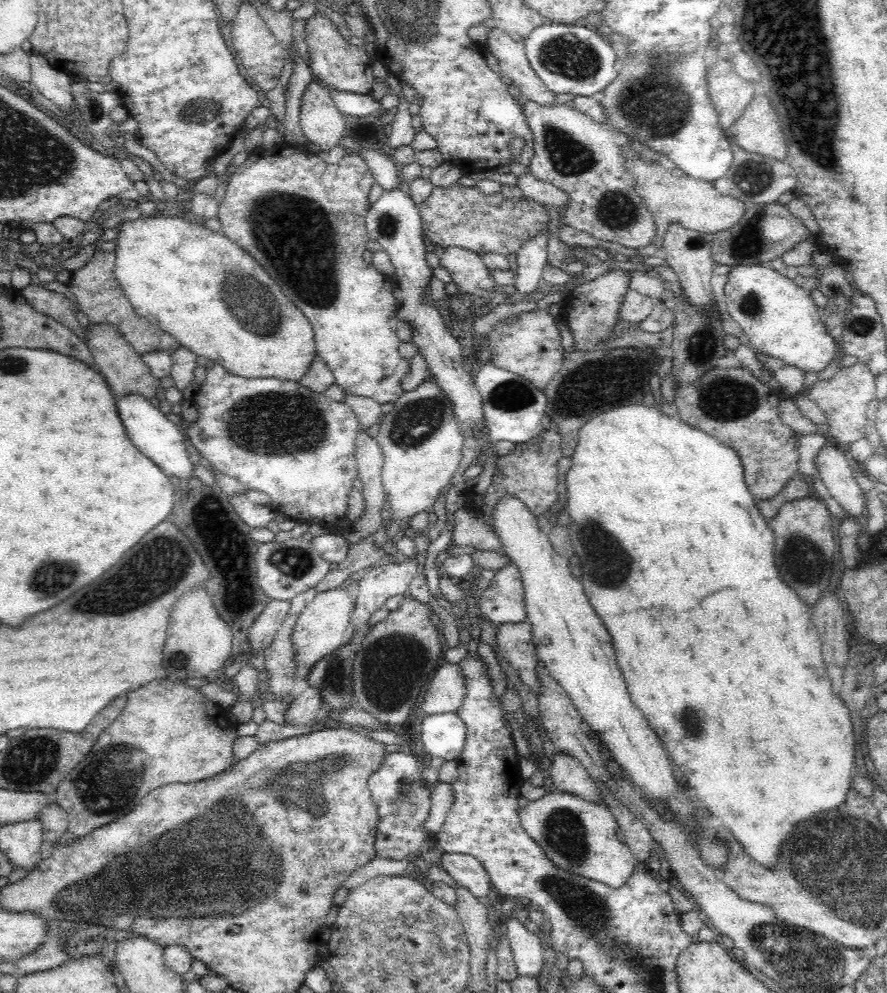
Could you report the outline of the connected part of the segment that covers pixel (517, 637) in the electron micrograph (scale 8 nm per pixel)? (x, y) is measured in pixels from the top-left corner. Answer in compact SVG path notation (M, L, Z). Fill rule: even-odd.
M526 620L518 624L501 624L496 627L496 638L502 658L510 664L520 683L540 698L541 680L537 675L539 656L532 636L532 624Z

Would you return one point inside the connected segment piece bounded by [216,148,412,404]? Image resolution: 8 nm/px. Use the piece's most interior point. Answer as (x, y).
(304, 220)

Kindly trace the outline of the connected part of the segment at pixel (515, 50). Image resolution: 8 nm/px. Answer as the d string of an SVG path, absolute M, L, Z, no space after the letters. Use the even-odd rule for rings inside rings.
M486 23L484 47L498 60L500 74L511 80L512 90L520 99L533 100L539 105L554 104L554 93L536 75L526 55L523 43L516 42L491 23Z

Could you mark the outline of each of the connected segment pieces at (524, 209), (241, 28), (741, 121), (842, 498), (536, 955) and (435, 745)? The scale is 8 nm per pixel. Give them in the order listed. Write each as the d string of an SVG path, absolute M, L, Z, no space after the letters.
M458 183L434 186L430 196L417 205L423 233L432 244L440 247L440 252L462 248L481 257L488 253L506 257L516 255L532 238L547 234L551 222L546 205L533 198L508 198L500 191L486 194L476 186L462 186Z
M242 2L237 15L231 33L236 54L240 56L240 64L246 70L246 74L262 90L272 90L278 84L280 76L282 76L282 70L286 61L284 49L282 49L282 45L276 41L276 37L267 28L258 11L250 3Z
M756 94L742 116L725 133L732 144L748 153L779 161L787 157L778 114L764 94Z
M833 443L822 447L815 457L815 467L834 500L838 501L850 517L864 521L866 498L843 451L836 449Z
M511 917L506 937L513 951L517 974L522 977L540 977L540 970L549 952L542 948L538 934L530 932L518 919Z
M458 712L427 715L420 728L424 750L432 758L459 759L466 745L468 729Z

